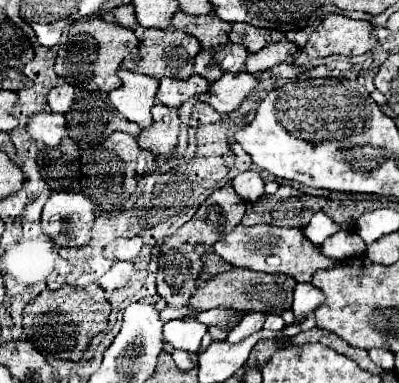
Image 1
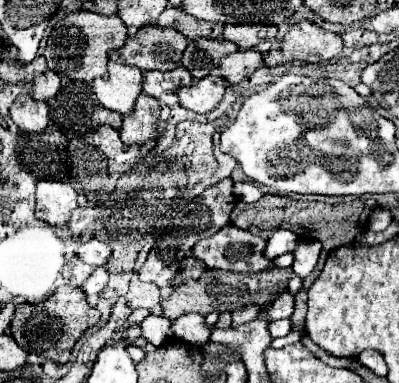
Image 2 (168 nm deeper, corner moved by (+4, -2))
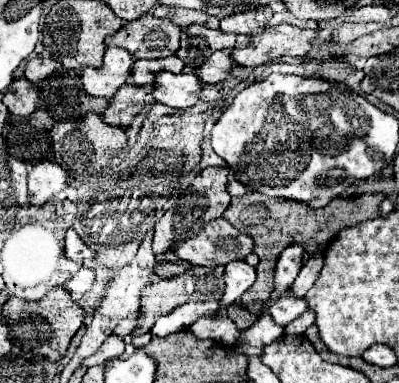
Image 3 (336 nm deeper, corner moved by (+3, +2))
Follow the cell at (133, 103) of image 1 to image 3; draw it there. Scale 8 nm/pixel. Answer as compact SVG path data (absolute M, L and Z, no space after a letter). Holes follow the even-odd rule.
M107 48L101 68L83 68L81 82L87 94L113 98L115 92L131 78L133 58L121 48Z

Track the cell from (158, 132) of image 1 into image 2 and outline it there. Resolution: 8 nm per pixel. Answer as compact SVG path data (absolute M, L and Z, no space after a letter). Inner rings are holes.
M140 94L136 98L136 112L132 116L122 118L120 138L124 144L144 144L148 138L156 134L156 124L160 116L160 104L156 98L148 94Z

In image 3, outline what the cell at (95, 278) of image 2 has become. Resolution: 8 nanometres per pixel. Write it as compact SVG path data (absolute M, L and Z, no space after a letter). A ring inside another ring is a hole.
M81 268L71 280L69 284L65 284L65 288L71 292L73 300L77 302L95 282L95 270L89 270L89 268Z

